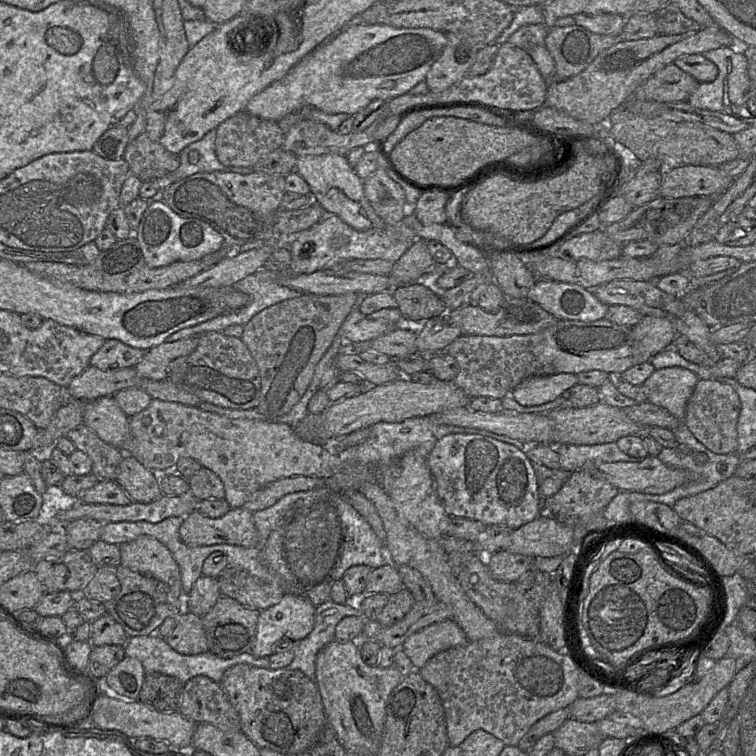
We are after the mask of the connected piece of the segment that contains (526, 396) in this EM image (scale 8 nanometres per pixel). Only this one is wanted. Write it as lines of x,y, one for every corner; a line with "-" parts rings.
559,373
533,376
523,380
510,395
523,406
537,406
551,402
567,389
578,384
577,374

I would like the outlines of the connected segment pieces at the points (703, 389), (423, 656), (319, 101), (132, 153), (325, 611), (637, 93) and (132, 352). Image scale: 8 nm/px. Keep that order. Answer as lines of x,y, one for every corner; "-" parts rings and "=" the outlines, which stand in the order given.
699,379
688,400
683,424
710,451
716,454
735,453
738,448
740,410
741,402
732,386
716,379
=
447,619
429,625
412,634
401,646
419,671
434,655
456,646
464,646
469,642
464,631
458,624
=
351,24
338,32
339,35
331,42
325,45
319,45
312,52
304,56
295,64
289,72
281,79
271,83
264,90
254,95
246,104
243,111
260,117
262,119
279,122
286,115
299,111
304,107
313,107
327,114
346,113
355,116
358,112
367,107
375,99
391,100
395,97
409,93
409,91
419,82
424,81
426,74
432,64
439,58
444,46
447,43
447,37
444,32
432,30
429,28
396,28
384,24
=
145,131
127,144
123,159
128,163
131,174
142,182
162,178
180,165
177,154
152,141
=
432,415
406,419
401,422
379,422
370,427
368,438
360,445
338,453
341,468
325,479
321,487
294,492
282,497
273,506
253,513
258,532
258,543
251,548
217,544
189,546
183,543
179,528
185,517
170,517
158,523
135,522
142,535
155,538
164,544
177,562
182,581
184,598
190,593
196,580
202,575
204,561
214,552
226,556
227,567
242,569
263,581
279,586
285,594
307,599
315,608
312,631
296,642
295,656
286,669
300,670
308,678
315,679
316,657
319,651
334,640
335,627
345,617
362,617
358,607
360,598
348,597
344,604
330,600
332,585
341,580
347,569
356,565
376,569
389,562
385,543
374,533
371,526
345,499
346,491
359,491
363,483
376,481
376,470
396,463
405,453
416,450
428,456
438,440
451,433
479,434
512,444
526,450
527,445
508,436
488,430
446,425
435,422
=
674,63
652,74
632,94
639,101
672,103
687,101
699,82
=
105,340
91,357
90,366
100,370
134,367
144,357
146,351
130,347
118,340

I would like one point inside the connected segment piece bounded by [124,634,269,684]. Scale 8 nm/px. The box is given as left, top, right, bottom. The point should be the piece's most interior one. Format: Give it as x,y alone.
155,654

